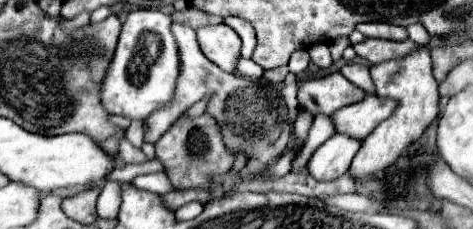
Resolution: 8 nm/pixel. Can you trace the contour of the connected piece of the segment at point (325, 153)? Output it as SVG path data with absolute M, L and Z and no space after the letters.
M334 134L308 160L308 172L316 180L336 180L350 170L350 162L360 150L360 140Z

